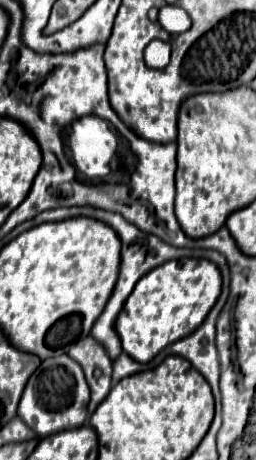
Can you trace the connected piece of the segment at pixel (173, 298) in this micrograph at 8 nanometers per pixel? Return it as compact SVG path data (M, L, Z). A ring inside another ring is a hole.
M175 259L151 269L137 281L117 317L115 329L123 351L139 363L151 361L161 349L195 331L205 321L219 293L221 273L207 259Z

